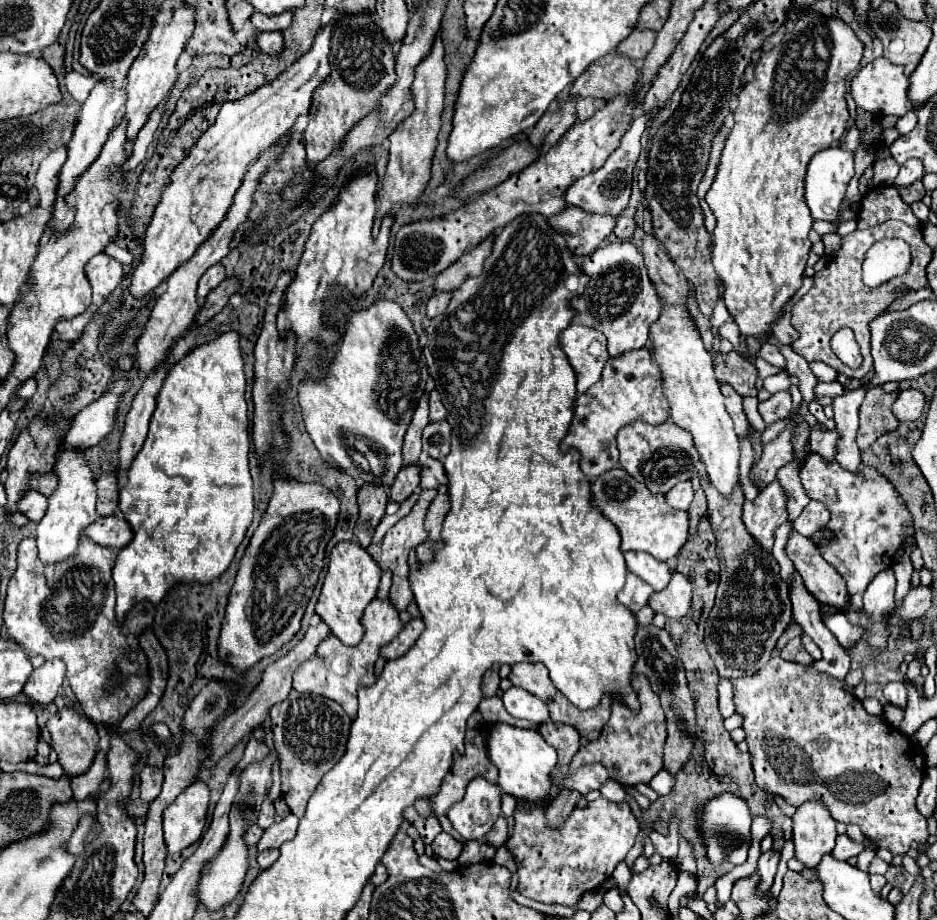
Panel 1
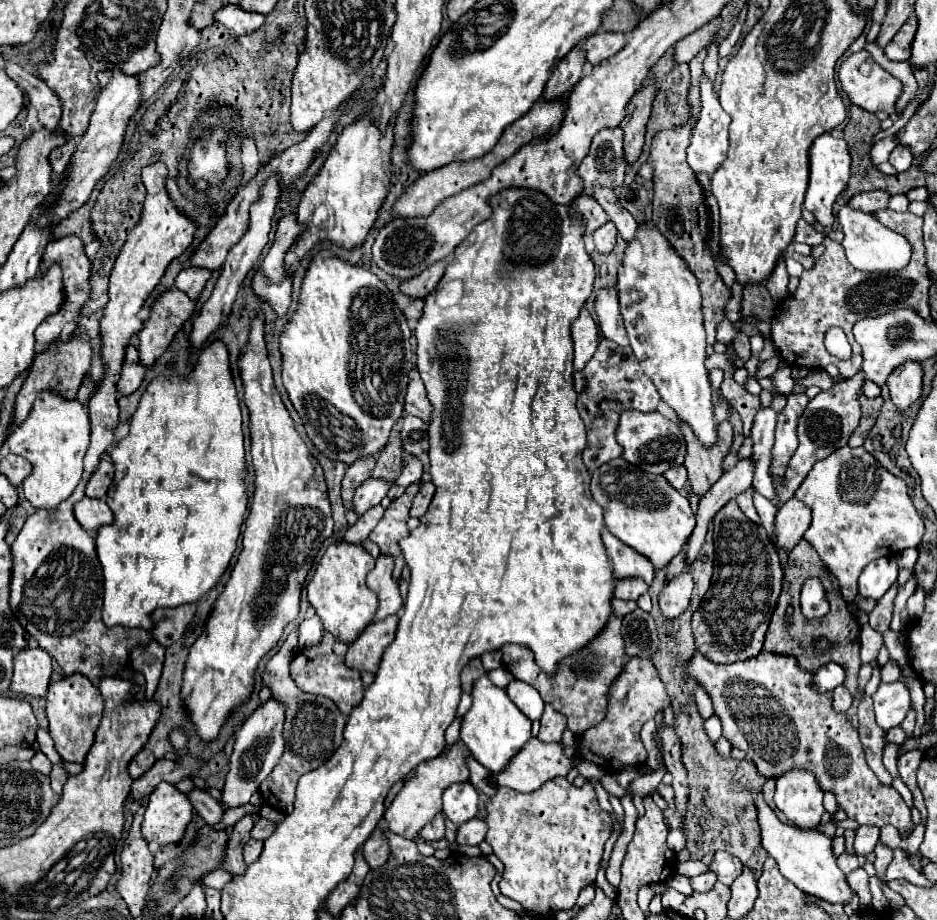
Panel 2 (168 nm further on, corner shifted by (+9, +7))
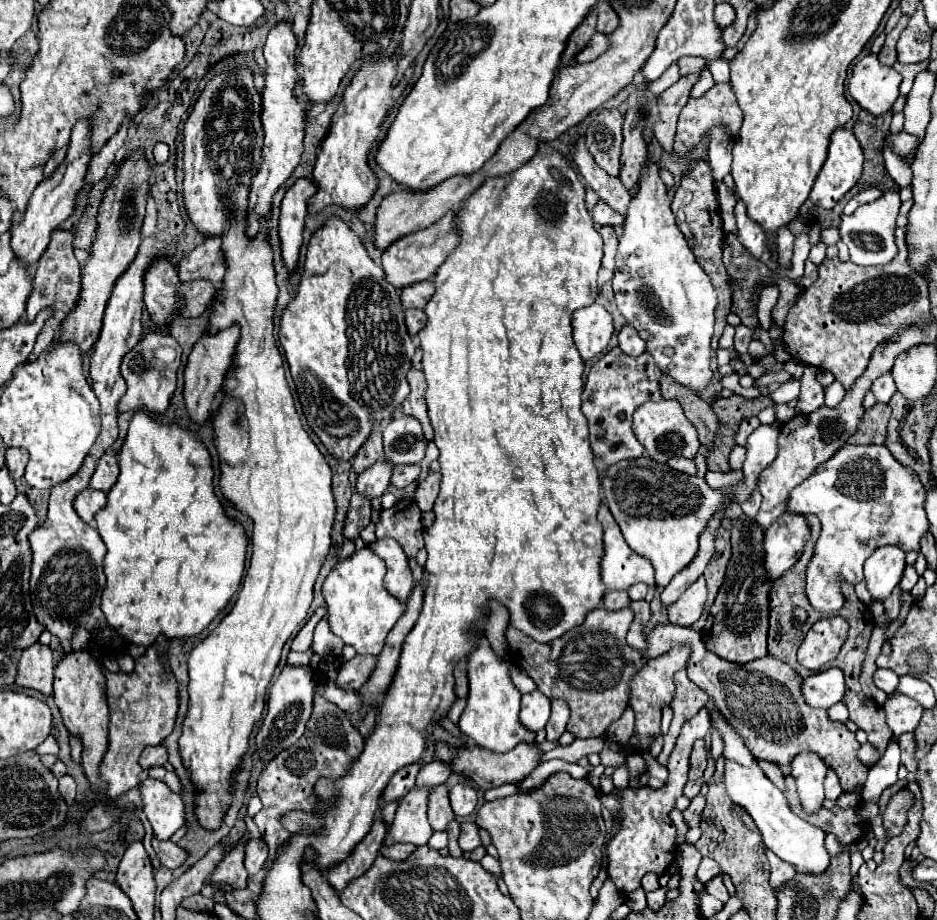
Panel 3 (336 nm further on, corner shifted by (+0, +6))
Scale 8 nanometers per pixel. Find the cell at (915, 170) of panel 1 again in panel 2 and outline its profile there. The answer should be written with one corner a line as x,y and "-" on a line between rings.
896,146
892,150
892,154
890,154
890,164
896,168
896,172
906,172
910,168
912,160
914,160
914,156
912,156
912,152
908,148

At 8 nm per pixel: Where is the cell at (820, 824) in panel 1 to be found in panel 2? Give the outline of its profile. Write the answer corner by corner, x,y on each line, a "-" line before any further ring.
804,770
786,772
776,780
774,802
784,812
784,816
800,830
816,830
824,806
822,790
816,784
816,778

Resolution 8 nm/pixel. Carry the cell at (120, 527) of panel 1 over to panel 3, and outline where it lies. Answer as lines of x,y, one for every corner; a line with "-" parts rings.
87,487
87,489
83,489
83,491
77,495
77,499
73,501
73,507
75,507
75,511
79,513
79,517
81,517
85,523
91,523
91,521
95,519
97,511
103,509
105,501
107,501
105,493

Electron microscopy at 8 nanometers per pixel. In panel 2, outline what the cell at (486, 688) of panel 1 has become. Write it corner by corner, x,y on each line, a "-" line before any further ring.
480,658
470,660
470,662
468,662
468,666
466,666
466,668
462,670
462,674
460,674
462,690
464,690
466,694
470,694
470,692
472,692
474,682
476,682
480,676
484,676
484,674
486,674
486,670
484,670
484,666
482,666
482,660
480,660

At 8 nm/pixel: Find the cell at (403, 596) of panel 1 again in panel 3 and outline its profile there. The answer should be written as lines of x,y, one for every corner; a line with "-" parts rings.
399,499
391,509
383,509
377,521
377,539
393,537
411,559
423,547
421,509
413,499

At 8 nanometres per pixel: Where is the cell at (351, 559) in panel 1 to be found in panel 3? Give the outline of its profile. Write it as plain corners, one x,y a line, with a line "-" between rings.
369,547
353,553
335,565
323,585
323,597
329,609
331,631
343,639
345,645
355,647
361,655
377,655
385,645
387,633
405,613
405,603
389,595
383,587
385,563

